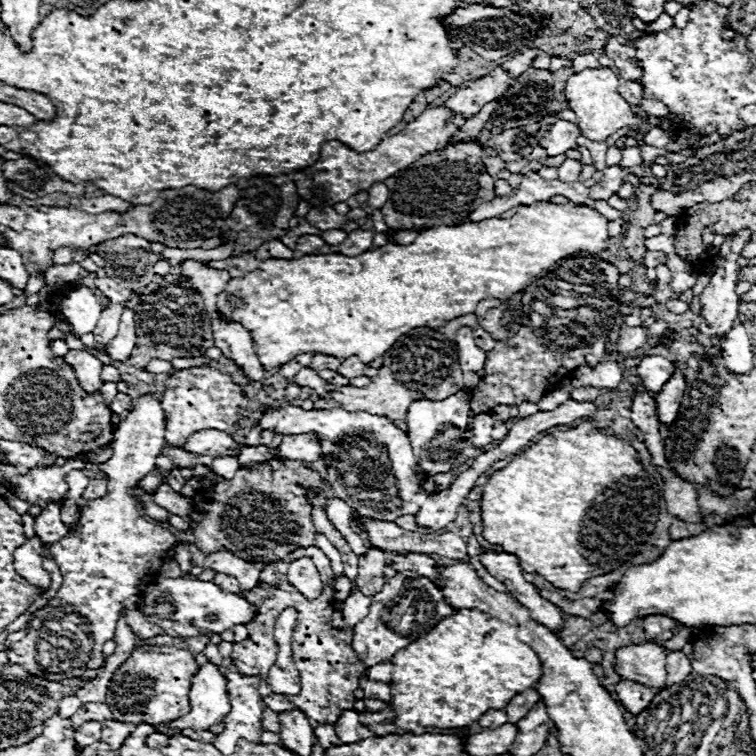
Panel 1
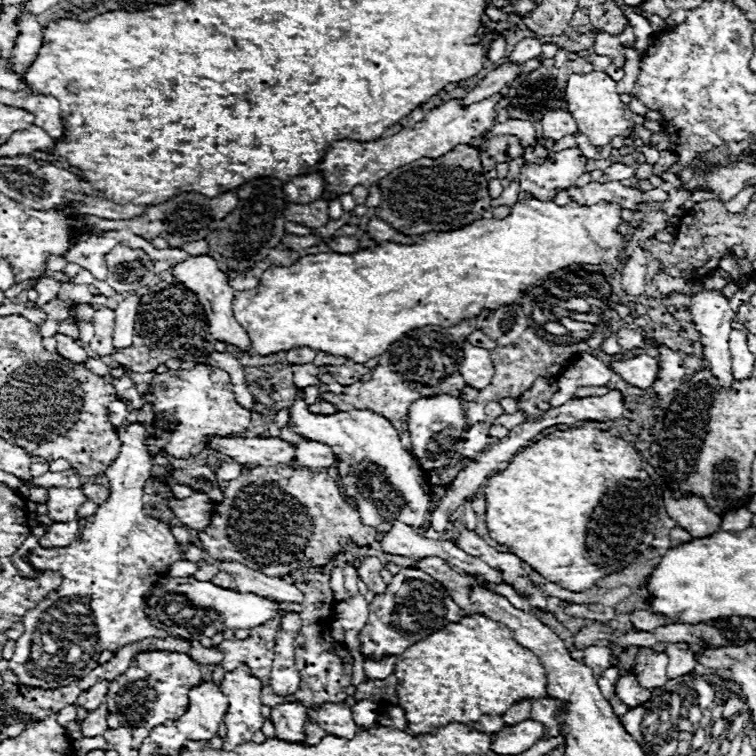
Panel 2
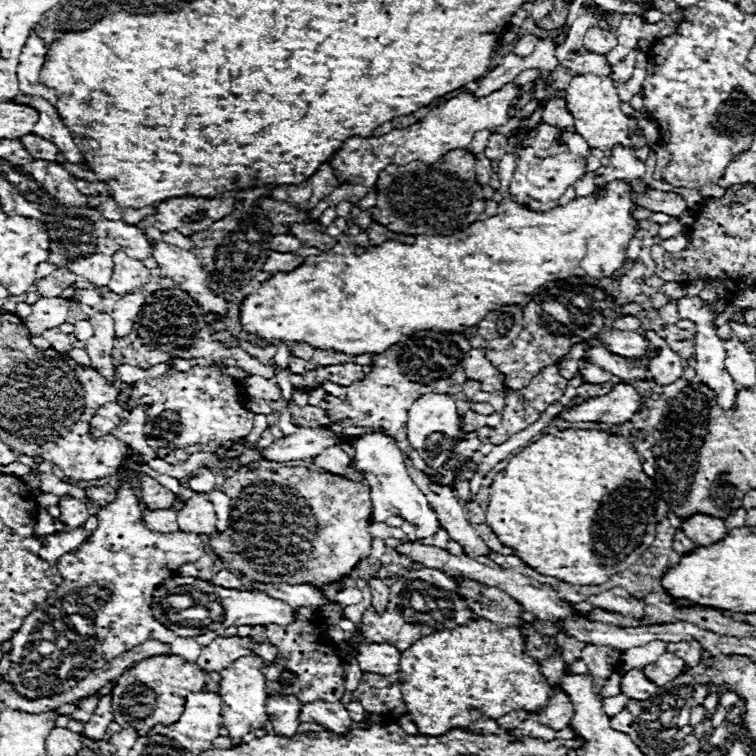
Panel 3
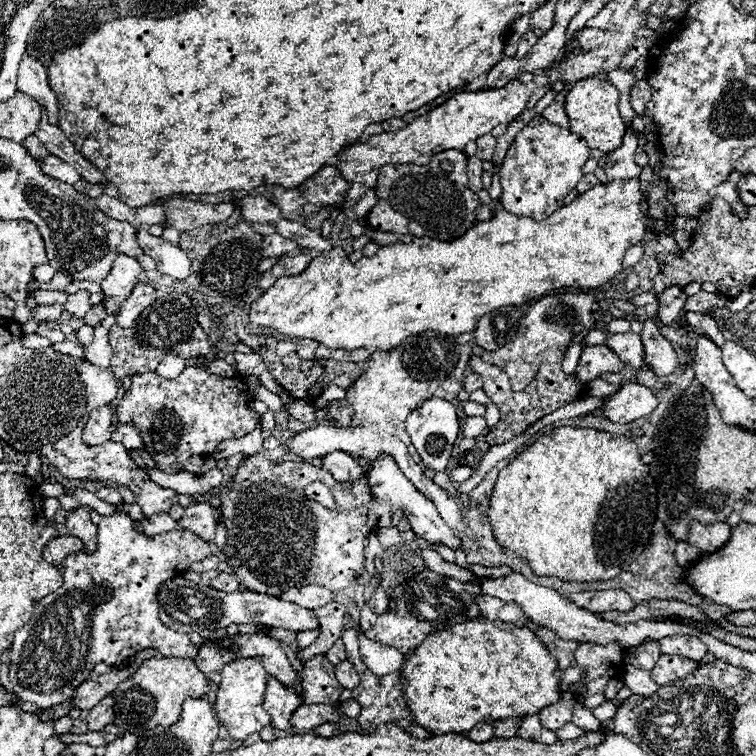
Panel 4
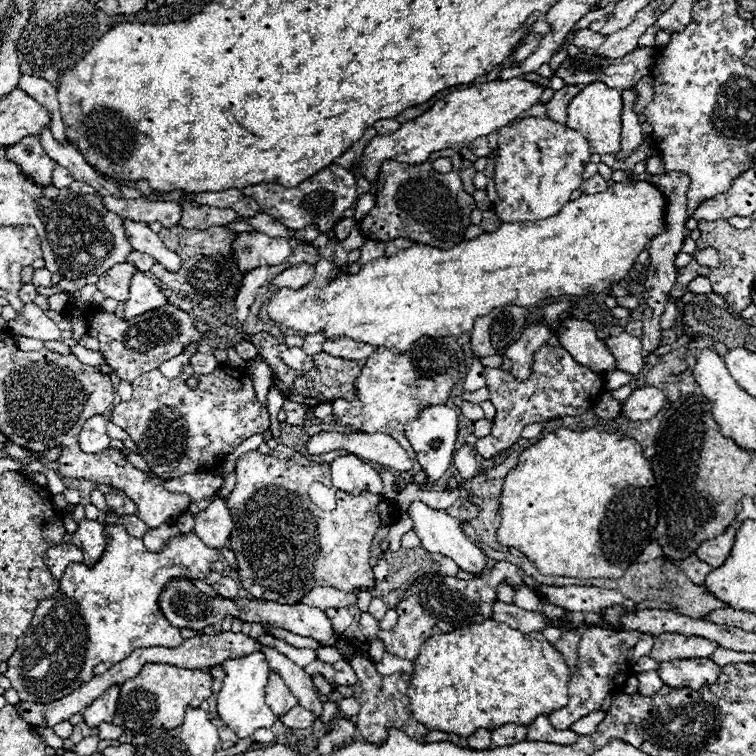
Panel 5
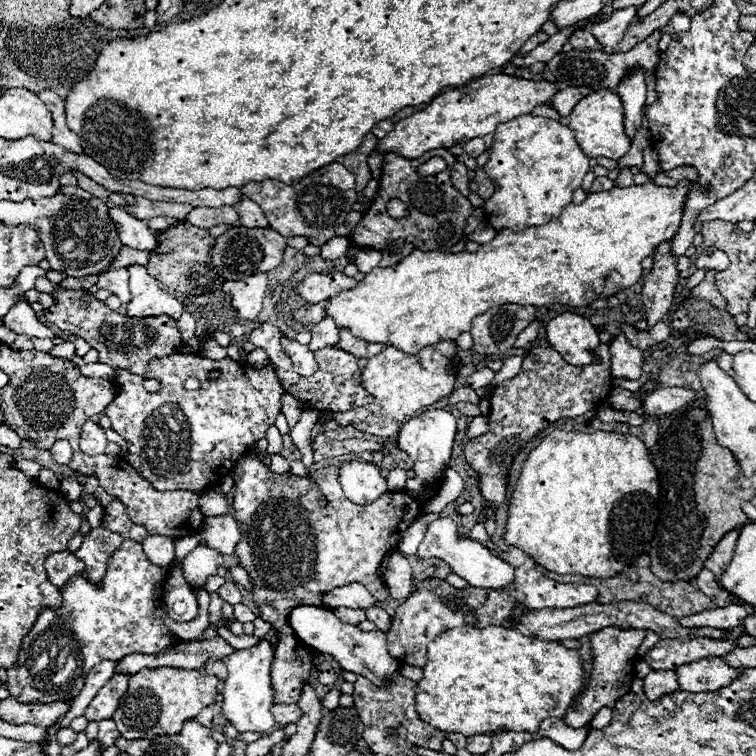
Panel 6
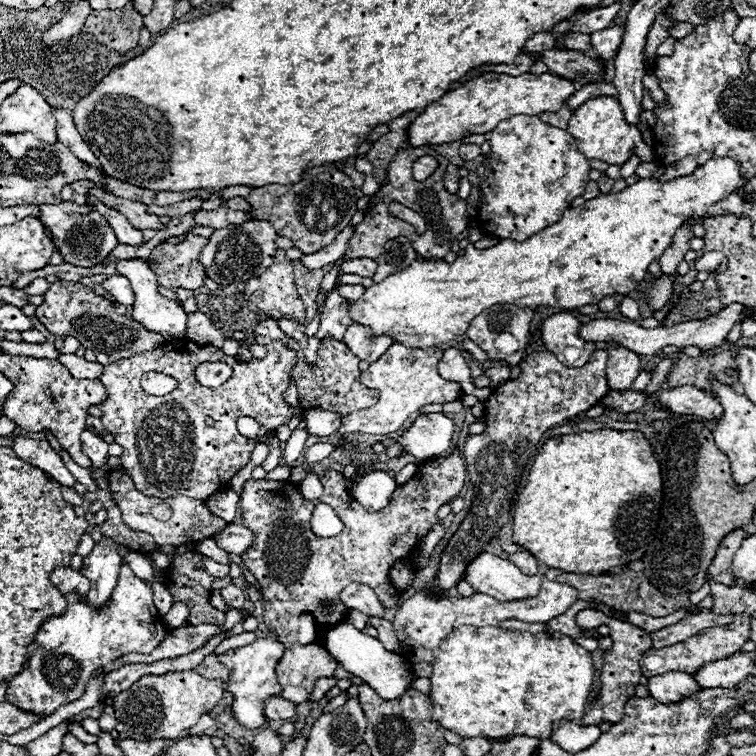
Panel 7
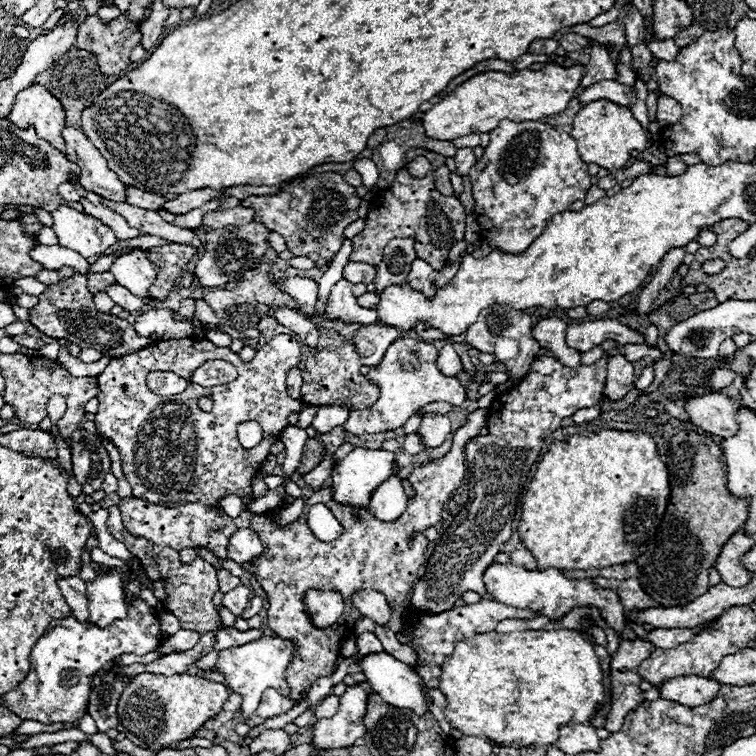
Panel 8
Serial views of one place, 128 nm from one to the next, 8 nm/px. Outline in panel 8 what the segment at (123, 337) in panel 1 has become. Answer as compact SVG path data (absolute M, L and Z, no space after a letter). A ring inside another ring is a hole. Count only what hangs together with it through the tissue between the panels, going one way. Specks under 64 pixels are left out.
M134 250L118 256L112 262L110 272L114 274L116 284L128 288L134 296L140 296L140 298L148 296L148 286L156 278L154 264L148 260L146 252L142 250ZM168 308L146 310L134 322L134 330L140 336L150 336L156 332L158 338L162 338L162 340L166 340L166 338L190 338L194 334L192 324L176 322L172 318L172 310L168 310Z

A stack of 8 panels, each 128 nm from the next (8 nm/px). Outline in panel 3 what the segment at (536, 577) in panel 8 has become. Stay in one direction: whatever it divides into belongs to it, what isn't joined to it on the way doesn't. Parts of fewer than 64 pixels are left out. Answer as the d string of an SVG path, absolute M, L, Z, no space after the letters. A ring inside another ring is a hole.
M376 430L376 432L370 432L370 434L356 436L350 444L356 448L356 458L352 460L354 468L360 470L370 484L372 520L374 522L384 522L388 516L396 514L396 516L402 516L406 522L418 526L416 536L420 536L420 538L432 536L440 528L438 516L432 510L432 506L428 504L424 492L420 492L418 484L408 476L406 456L398 448L396 440L392 436L386 436L382 430Z

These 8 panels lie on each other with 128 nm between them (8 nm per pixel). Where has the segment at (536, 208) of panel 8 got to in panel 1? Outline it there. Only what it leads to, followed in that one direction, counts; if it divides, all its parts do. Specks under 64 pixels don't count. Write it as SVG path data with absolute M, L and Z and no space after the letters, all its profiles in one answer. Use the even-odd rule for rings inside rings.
M566 158L566 160L556 168L558 180L560 180L560 182L576 182L578 176L580 176L580 172L582 172L582 166L584 166L584 164L582 164L580 160Z

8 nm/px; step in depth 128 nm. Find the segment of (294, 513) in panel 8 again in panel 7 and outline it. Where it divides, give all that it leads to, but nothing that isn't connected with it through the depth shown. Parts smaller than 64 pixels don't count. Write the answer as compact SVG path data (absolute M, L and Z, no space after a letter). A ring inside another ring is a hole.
M306 474L306 478L300 482L300 494L304 500L318 500L322 496L320 480L312 474Z

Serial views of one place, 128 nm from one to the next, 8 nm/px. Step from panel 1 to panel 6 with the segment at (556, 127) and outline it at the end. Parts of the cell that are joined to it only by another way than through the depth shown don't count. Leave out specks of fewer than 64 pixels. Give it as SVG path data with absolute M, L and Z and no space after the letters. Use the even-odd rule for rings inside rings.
M564 88L556 94L556 100L552 100L552 108L558 110L560 116L568 116L572 112L572 108L588 94L592 94L592 88Z

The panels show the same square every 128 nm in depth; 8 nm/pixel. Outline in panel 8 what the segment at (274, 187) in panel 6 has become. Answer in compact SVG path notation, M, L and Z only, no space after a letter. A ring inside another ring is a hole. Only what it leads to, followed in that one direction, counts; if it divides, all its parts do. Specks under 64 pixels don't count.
M336 172L314 174L304 180L294 180L286 190L272 196L248 196L242 206L256 210L256 222L268 230L278 232L286 240L286 248L294 256L306 256L316 262L316 268L330 264L344 242L344 230L358 220L358 206L362 198L344 176Z

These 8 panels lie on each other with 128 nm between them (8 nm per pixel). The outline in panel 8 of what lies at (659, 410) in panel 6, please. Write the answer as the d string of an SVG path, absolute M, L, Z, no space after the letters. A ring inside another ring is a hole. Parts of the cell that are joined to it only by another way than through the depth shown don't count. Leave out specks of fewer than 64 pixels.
M708 394L702 398L690 398L686 402L690 420L704 432L720 438L732 438L738 434L736 414L740 408L742 402L726 394Z

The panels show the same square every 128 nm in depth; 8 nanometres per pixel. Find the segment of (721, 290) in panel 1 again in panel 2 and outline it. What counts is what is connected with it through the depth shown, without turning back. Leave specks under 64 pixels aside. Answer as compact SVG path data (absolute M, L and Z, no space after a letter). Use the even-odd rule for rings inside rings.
M704 290L696 296L686 296L686 294L668 294L664 296L664 304L666 306L674 306L674 308L684 308L692 314L692 322L696 324L696 330L700 332L700 342L704 346L704 362L702 366L708 368L712 372L712 376L718 380L718 384L728 392L734 384L732 372L730 372L730 352L728 352L728 336L732 330L732 320L734 320L734 312L728 306L728 298L724 298L718 290Z

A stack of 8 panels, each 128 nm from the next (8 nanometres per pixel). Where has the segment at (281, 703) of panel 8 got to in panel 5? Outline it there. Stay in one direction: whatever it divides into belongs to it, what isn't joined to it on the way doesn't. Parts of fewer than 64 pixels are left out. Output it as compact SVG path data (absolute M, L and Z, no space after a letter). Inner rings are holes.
M294 706L290 708L286 714L282 714L278 718L284 726L290 726L290 728L308 728L314 724L314 714L308 712L306 708L300 708L300 706Z

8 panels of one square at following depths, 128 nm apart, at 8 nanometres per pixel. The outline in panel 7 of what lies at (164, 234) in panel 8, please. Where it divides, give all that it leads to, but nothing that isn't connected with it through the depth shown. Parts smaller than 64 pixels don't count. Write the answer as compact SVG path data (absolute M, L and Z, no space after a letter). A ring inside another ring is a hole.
M92 188L90 192L92 196L96 196L102 204L108 204L108 208L116 208L118 212L122 212L130 224L134 228L140 228L140 230L162 230L164 224L158 220L156 214L148 214L146 212L146 206L144 204L138 204L138 202L132 202L132 200L124 200L124 198L118 198L114 194L106 194L98 188Z

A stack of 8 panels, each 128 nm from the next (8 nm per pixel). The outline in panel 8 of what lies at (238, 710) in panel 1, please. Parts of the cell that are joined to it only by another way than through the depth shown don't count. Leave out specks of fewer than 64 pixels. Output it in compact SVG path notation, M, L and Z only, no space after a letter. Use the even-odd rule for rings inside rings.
M260 638L256 642L248 642L244 646L236 646L236 648L228 648L218 652L218 662L214 666L214 670L224 674L226 684L242 696L242 716L250 718L254 716L258 704L260 704L260 696L266 688L276 688L280 694L288 696L290 694L290 686L286 682L286 668L290 664L294 656L294 642L292 640L284 640L284 638Z

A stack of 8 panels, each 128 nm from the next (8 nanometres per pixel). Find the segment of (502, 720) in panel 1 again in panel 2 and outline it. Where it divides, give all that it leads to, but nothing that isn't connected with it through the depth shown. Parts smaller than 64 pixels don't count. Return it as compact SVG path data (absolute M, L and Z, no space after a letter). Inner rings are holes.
M482 716L476 724L472 724L472 728L484 734L496 734L504 728L504 722L502 722L502 716Z

